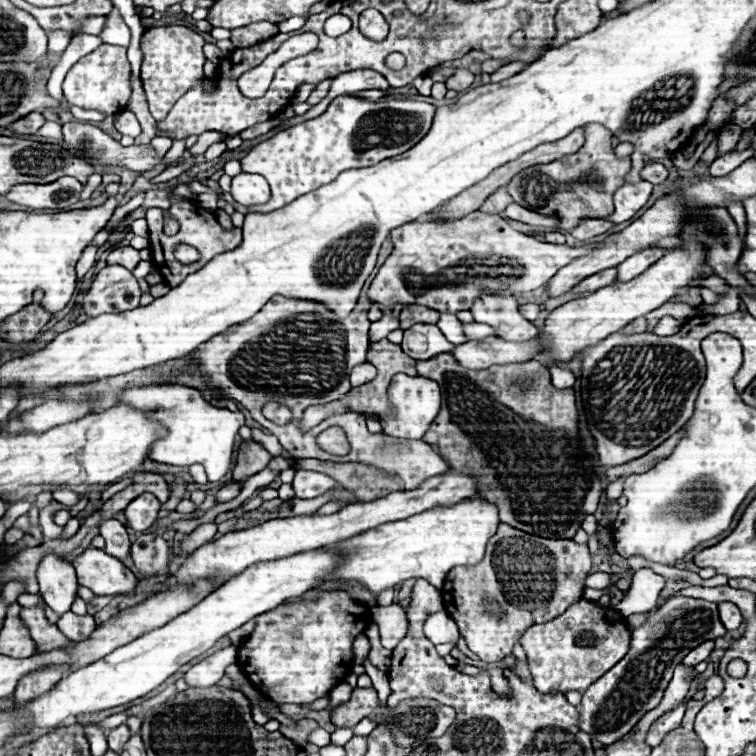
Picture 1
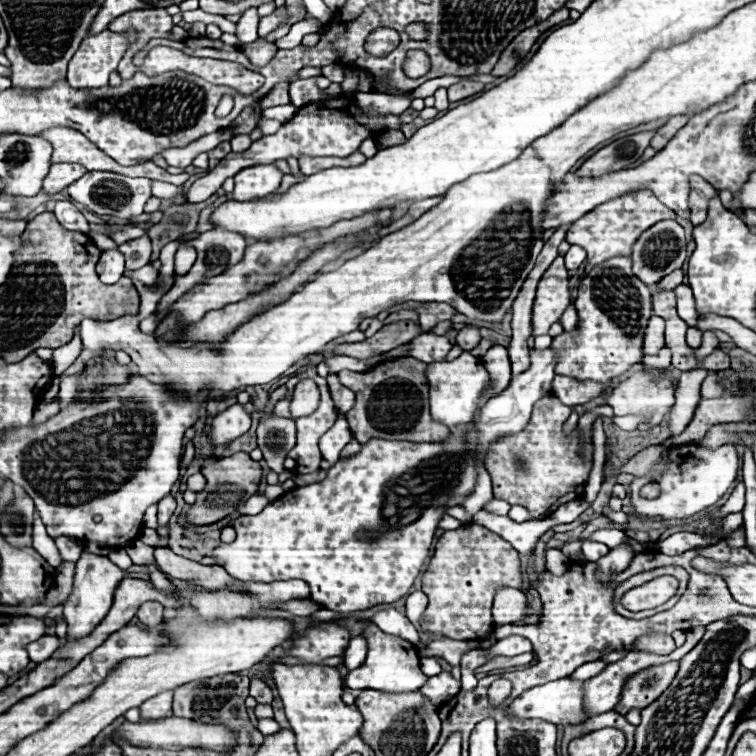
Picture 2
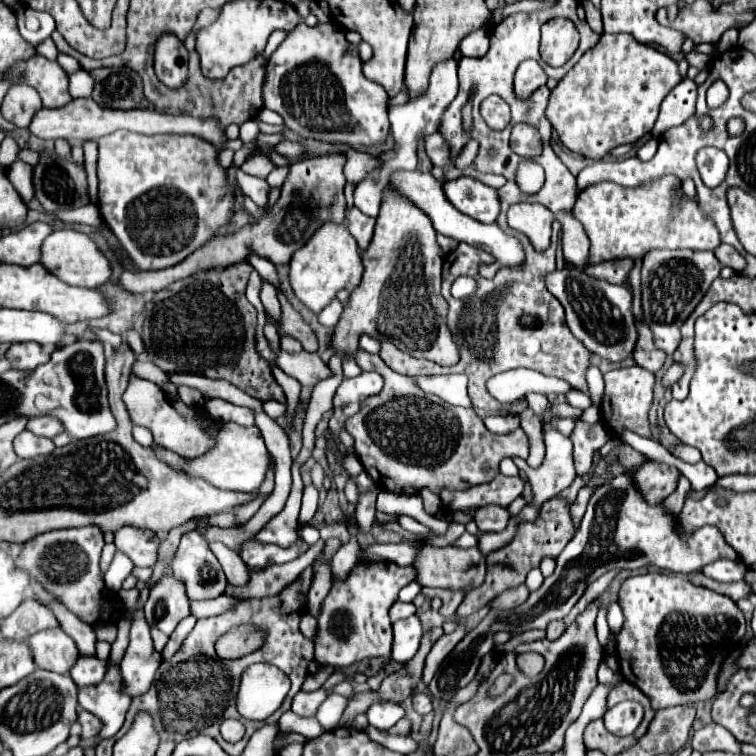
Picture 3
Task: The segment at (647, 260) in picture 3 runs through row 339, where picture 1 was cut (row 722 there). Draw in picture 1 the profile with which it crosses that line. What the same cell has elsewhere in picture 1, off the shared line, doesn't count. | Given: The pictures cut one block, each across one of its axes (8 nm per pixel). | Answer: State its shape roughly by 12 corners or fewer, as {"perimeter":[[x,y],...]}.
{"perimeter":[[686,702],[650,726],[646,744],[658,746],[682,722]]}

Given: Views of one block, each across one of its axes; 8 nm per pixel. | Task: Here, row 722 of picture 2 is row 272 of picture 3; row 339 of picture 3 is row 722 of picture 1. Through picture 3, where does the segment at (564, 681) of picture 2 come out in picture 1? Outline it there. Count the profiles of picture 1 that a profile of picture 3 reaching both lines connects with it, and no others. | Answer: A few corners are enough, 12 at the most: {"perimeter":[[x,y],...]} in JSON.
{"perimeter":[[672,596],[582,692],[604,746],[658,706],[674,668],[726,628],[714,602]]}

